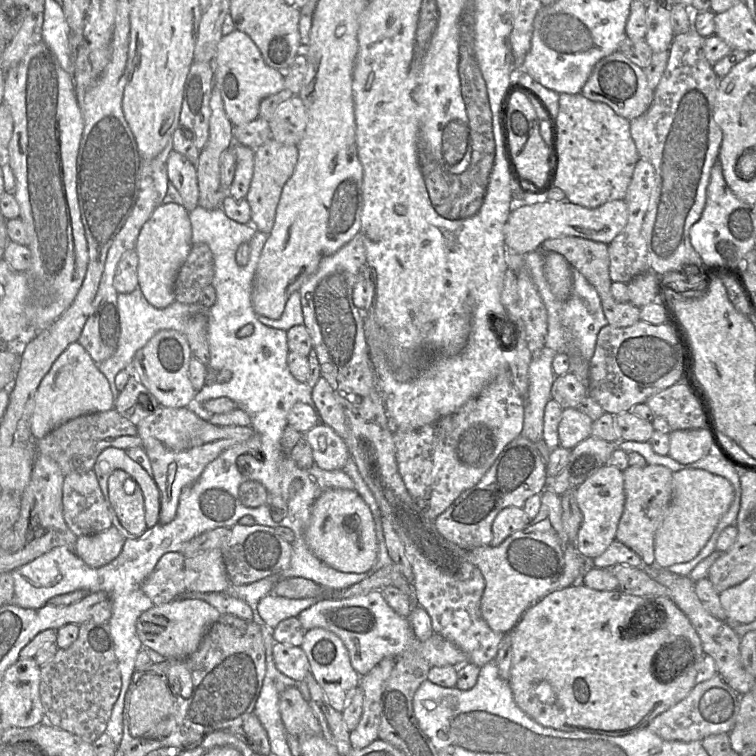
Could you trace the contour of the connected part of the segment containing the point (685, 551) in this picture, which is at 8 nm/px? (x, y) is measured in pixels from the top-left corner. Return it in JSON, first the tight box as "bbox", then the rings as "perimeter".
{"bbox":[654,469,734,568],"perimeter":[[[703,469],[673,472],[673,495],[662,524],[654,537],[655,564],[668,568],[694,559],[706,545],[734,500],[734,487],[724,477]]]}

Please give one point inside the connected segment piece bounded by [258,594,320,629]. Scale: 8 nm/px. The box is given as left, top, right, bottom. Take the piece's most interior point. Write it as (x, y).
(273, 609)

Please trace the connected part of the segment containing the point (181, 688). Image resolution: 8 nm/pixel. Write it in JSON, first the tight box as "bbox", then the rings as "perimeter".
{"bbox":[136,599,220,698],"perimeter":[[[174,599],[166,604],[154,605],[139,616],[136,622],[138,637],[145,649],[152,649],[165,660],[170,660],[168,679],[175,694],[183,698],[191,696],[193,682],[184,660],[196,651],[205,632],[220,616],[216,608],[198,599]]]}

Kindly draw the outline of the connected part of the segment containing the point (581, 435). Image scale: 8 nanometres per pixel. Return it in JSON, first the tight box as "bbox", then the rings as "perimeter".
{"bbox":[558,409,593,450],"perimeter":[[[564,409],[558,427],[559,446],[572,450],[591,436],[593,421],[578,409]]]}

